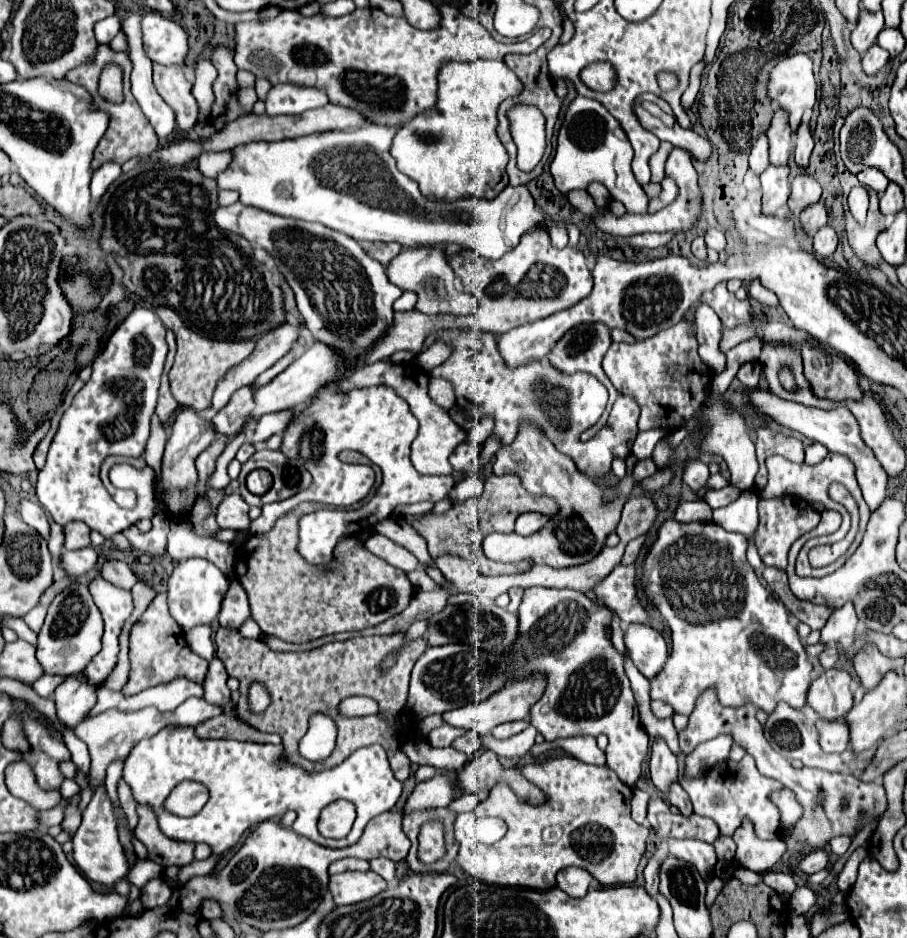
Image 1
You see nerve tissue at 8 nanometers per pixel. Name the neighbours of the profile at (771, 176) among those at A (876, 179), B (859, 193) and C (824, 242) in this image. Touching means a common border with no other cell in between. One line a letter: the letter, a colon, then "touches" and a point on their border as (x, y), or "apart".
A: apart
B: apart
C: apart

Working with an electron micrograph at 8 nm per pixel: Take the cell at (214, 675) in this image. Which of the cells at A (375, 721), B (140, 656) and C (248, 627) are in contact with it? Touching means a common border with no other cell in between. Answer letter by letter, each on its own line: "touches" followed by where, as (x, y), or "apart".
A: touches (223, 664)
B: touches (205, 673)
C: apart

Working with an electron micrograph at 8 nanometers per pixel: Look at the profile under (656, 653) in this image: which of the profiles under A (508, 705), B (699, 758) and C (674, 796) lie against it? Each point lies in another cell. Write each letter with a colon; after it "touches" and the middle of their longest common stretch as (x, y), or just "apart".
A: apart
B: apart
C: apart

